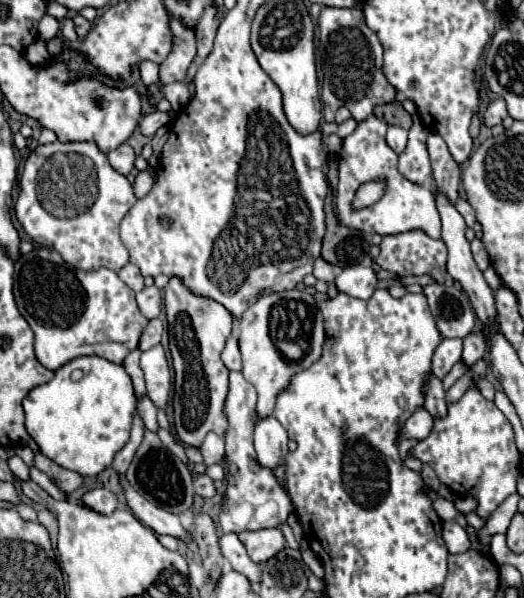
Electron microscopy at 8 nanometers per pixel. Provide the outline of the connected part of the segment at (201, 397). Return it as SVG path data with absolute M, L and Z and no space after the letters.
M171 278L165 288L165 312L169 320L169 350L175 370L175 432L179 442L199 448L207 432L227 432L227 416L223 406L227 398L229 370L221 362L221 350L225 348L225 340L231 334L233 316L219 302L191 294L179 278Z

